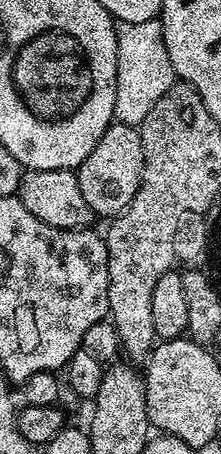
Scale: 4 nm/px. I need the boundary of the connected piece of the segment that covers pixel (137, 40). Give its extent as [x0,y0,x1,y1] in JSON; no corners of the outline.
[114,21,177,127]

